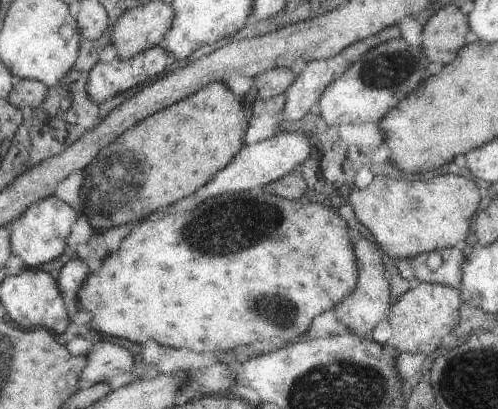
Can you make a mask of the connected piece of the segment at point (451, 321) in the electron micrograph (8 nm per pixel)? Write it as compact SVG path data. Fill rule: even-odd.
M418 282L414 288L402 293L387 312L387 323L390 327L390 336L384 341L397 354L421 354L430 356L441 345L442 337L451 332L457 325L461 305L458 291L439 284Z

